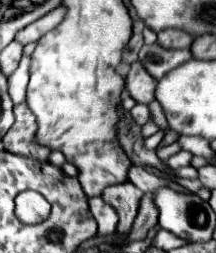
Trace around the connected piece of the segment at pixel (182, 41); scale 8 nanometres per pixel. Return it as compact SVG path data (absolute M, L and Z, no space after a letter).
M164 29L158 33L158 43L166 49L184 49L184 47L190 47L192 41L194 37L180 29Z

